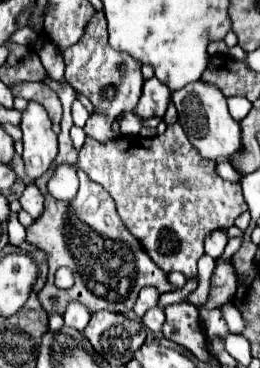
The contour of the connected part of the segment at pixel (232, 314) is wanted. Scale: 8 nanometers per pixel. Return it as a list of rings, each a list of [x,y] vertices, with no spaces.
[[[226,304],[226,306],[222,306],[220,310],[222,310],[224,320],[228,322],[228,330],[230,330],[232,334],[242,334],[242,330],[244,330],[244,320],[242,320],[240,310],[238,310],[234,304]]]

